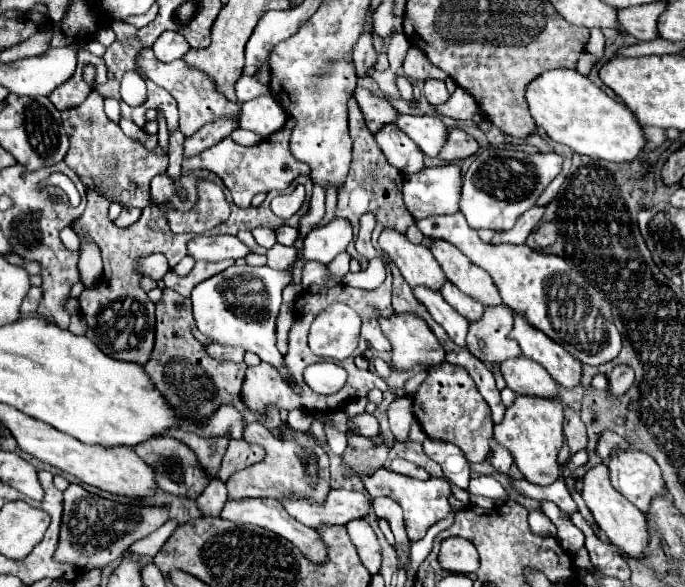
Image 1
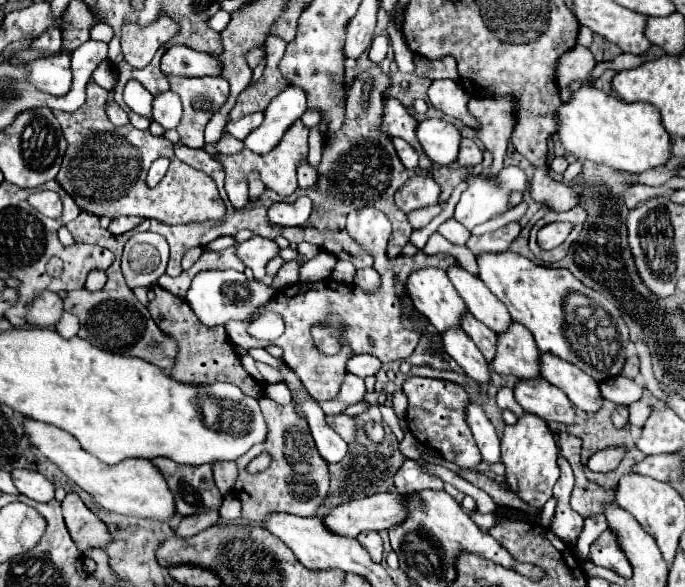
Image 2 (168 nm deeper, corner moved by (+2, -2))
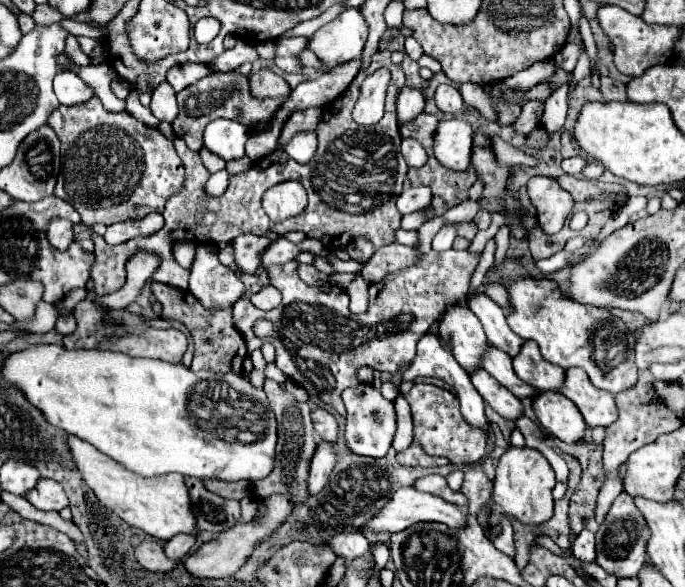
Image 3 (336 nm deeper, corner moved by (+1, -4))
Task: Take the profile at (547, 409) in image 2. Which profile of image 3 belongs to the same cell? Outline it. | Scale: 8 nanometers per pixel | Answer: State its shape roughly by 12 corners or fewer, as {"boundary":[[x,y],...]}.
{"boundary":[[561,392],[533,398],[539,424],[555,438],[575,444],[587,424]]}

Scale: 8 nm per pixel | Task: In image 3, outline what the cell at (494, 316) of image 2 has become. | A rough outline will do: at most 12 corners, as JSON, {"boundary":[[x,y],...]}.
{"boundary":[[485,294],[469,296],[487,340],[511,358],[523,340],[507,326],[503,308]]}

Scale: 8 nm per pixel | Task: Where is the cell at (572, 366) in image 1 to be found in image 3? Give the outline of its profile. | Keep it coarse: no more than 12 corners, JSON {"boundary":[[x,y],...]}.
{"boundary":[[569,368],[561,392],[589,428],[617,420],[613,394],[595,388],[585,370]]}

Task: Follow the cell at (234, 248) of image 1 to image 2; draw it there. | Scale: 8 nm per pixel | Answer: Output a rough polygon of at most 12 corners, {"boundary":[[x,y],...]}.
{"boundary":[[254,236],[238,242],[236,256],[254,272],[266,276],[268,260],[278,254],[274,240]]}

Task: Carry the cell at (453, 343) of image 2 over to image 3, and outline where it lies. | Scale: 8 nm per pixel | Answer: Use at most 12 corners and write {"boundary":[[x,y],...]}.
{"boundary":[[485,370],[471,376],[481,398],[505,420],[523,416],[523,404]]}

